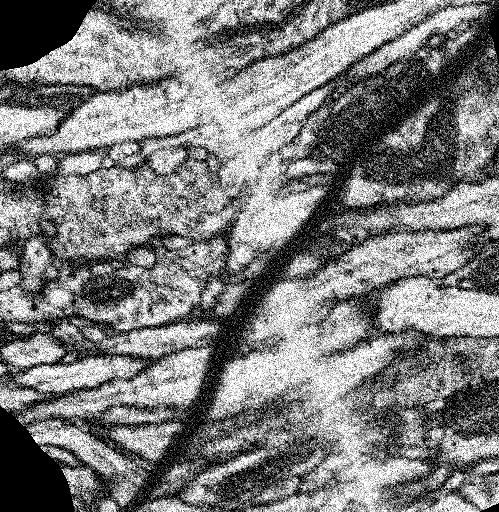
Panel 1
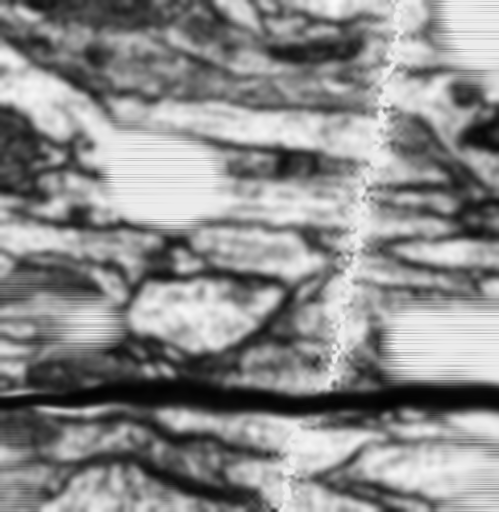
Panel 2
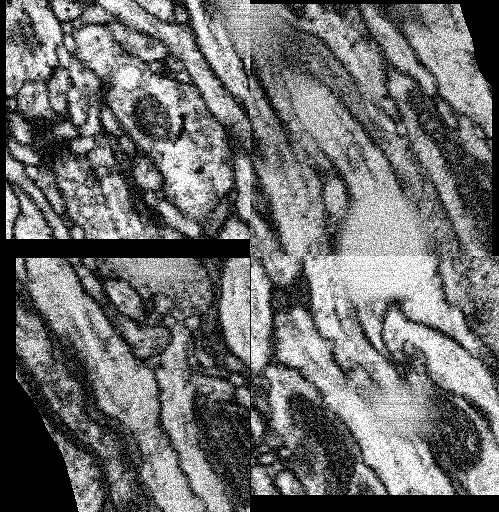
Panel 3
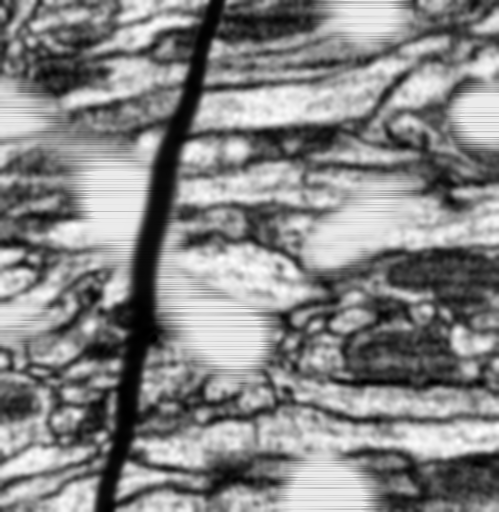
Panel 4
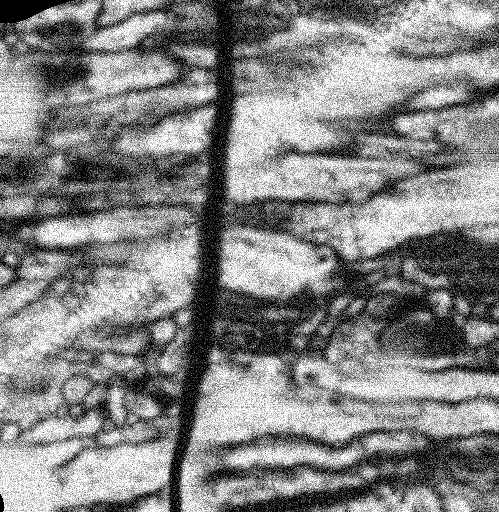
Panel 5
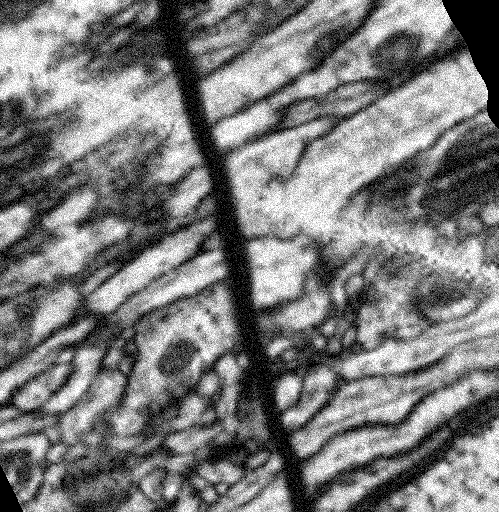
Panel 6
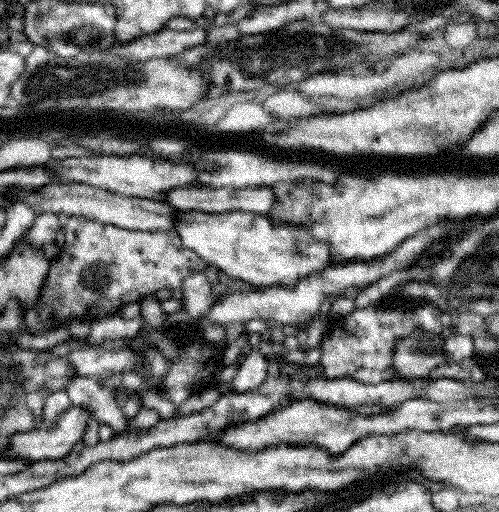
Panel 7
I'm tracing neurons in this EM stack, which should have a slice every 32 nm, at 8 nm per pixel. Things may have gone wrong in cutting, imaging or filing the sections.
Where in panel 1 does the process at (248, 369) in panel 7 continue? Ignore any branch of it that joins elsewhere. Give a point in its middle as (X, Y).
(165, 161)

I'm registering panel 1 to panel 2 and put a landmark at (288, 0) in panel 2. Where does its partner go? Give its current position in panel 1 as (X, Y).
(335, 492)

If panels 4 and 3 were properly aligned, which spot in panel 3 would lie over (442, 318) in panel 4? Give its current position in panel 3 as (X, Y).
(276, 454)

